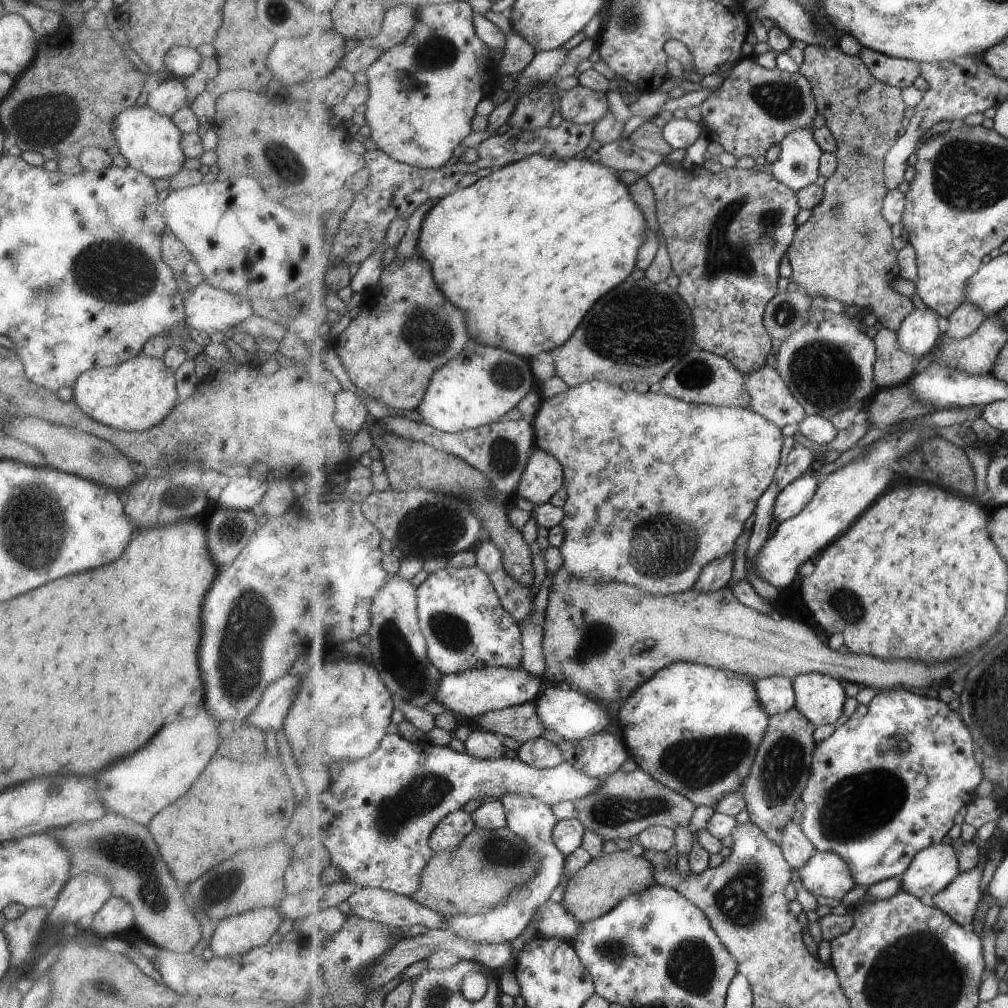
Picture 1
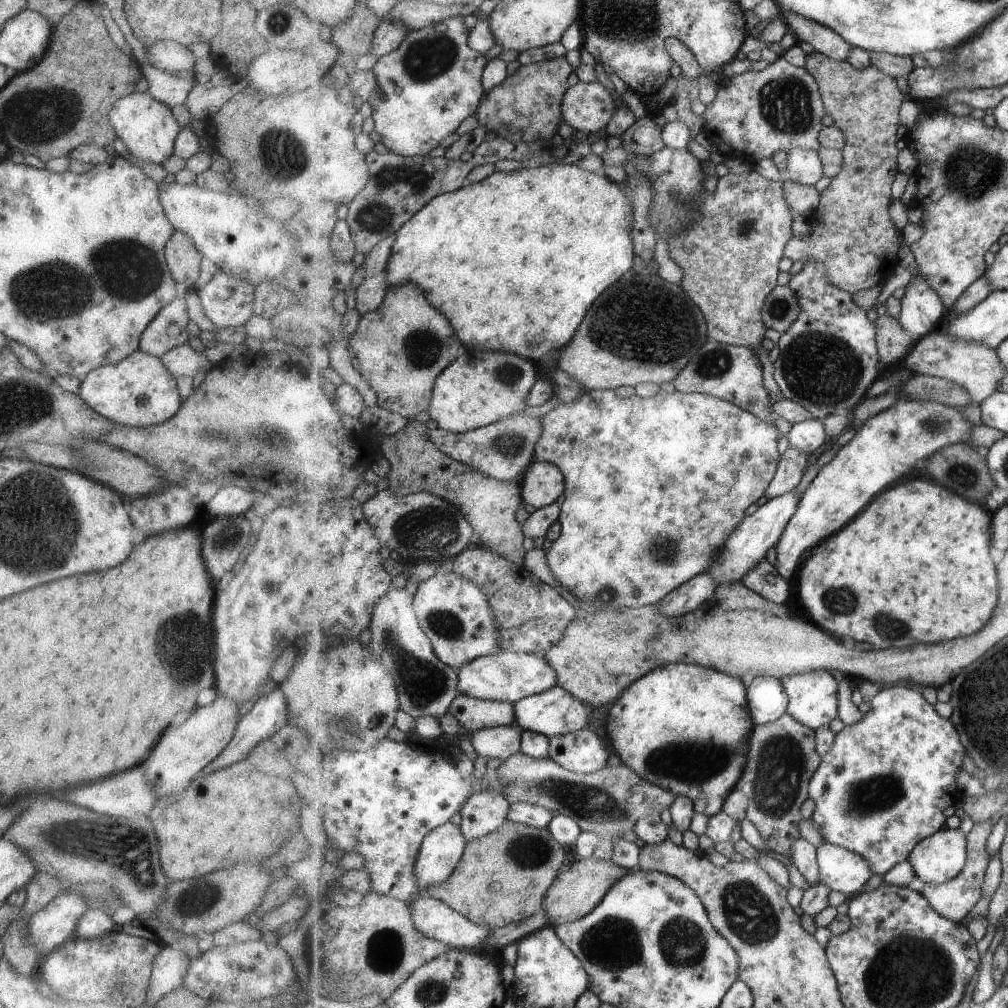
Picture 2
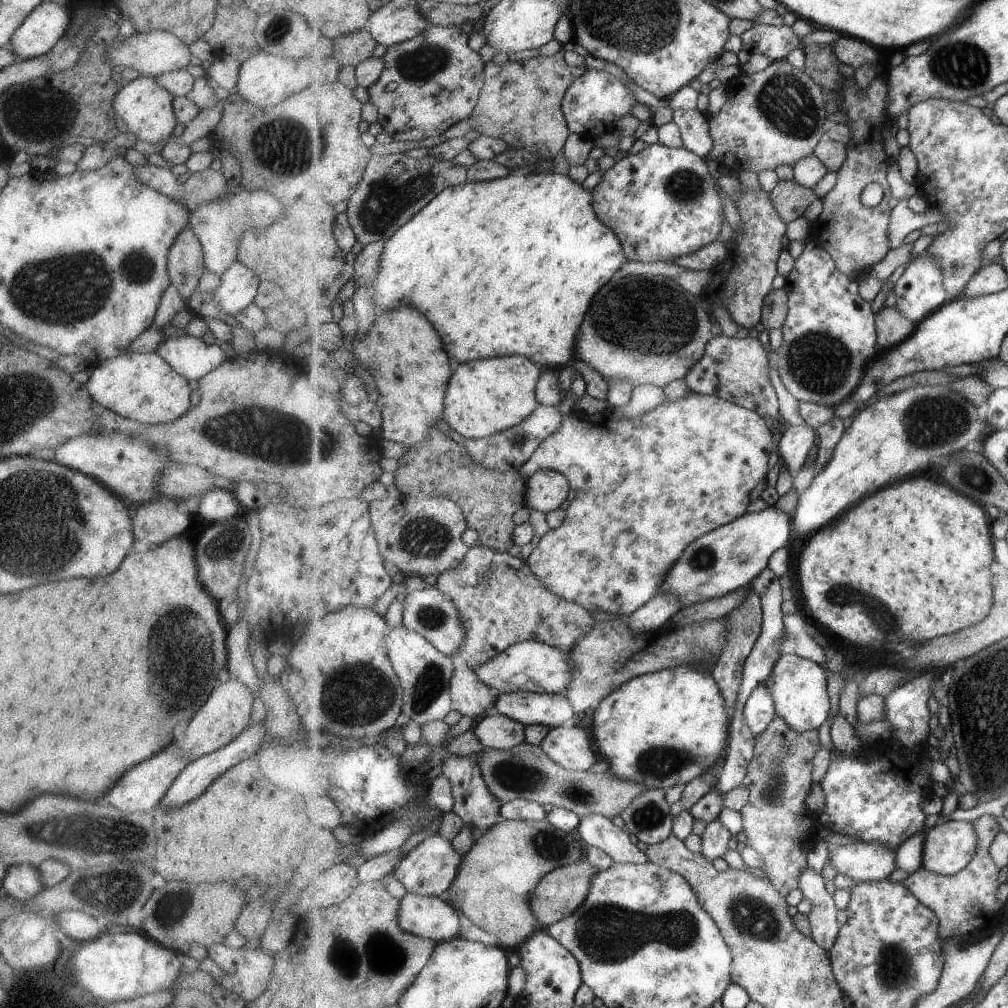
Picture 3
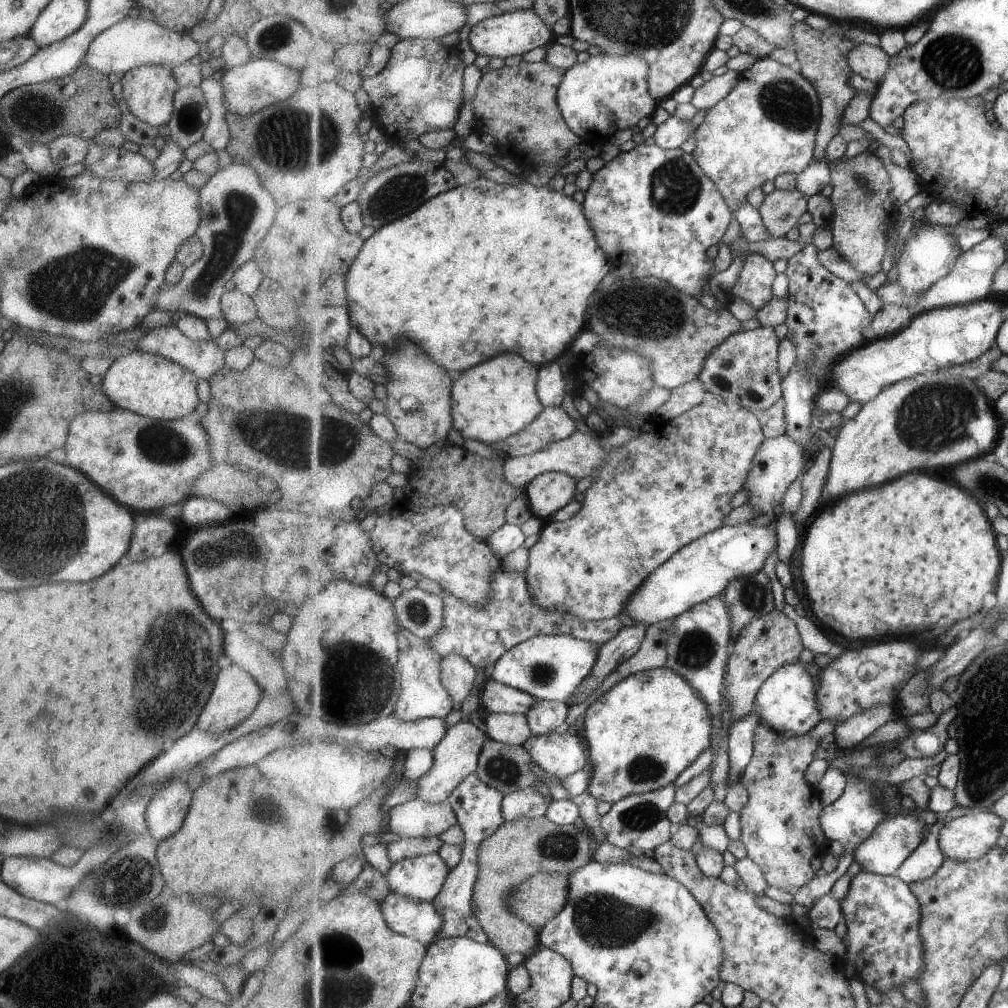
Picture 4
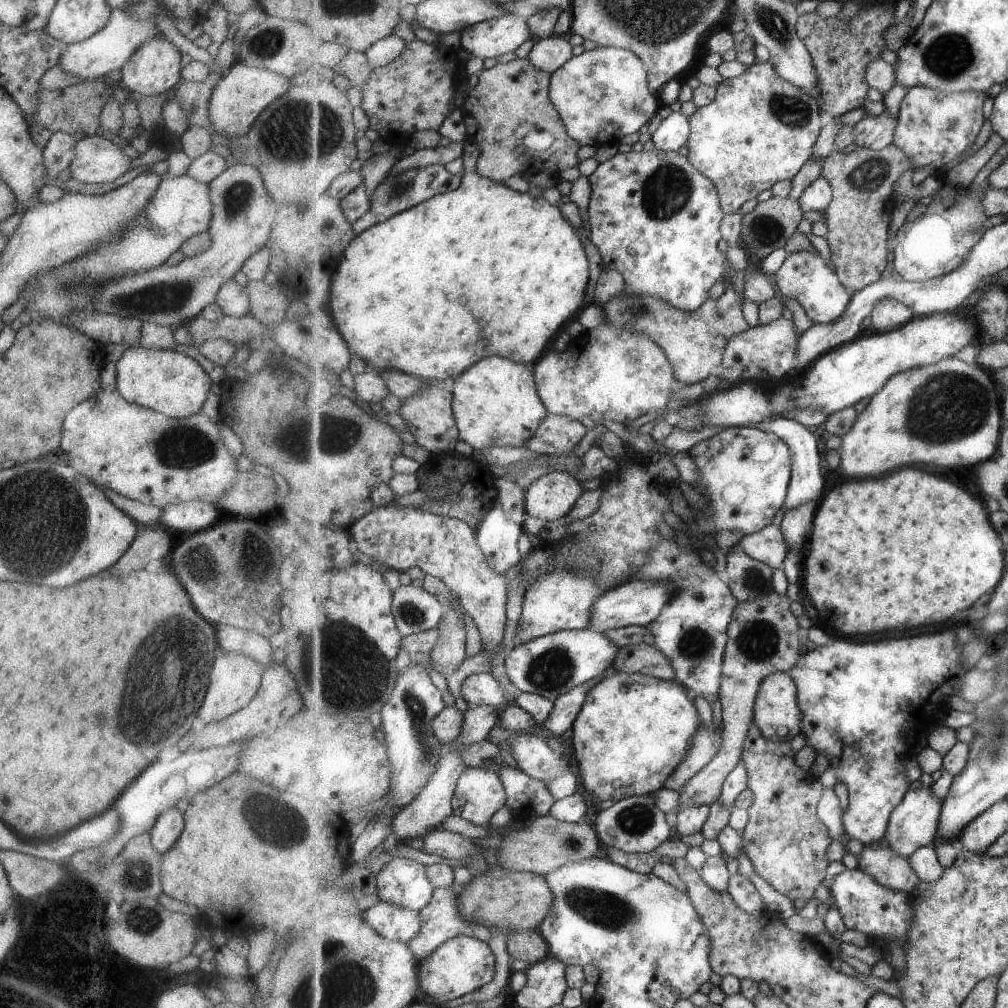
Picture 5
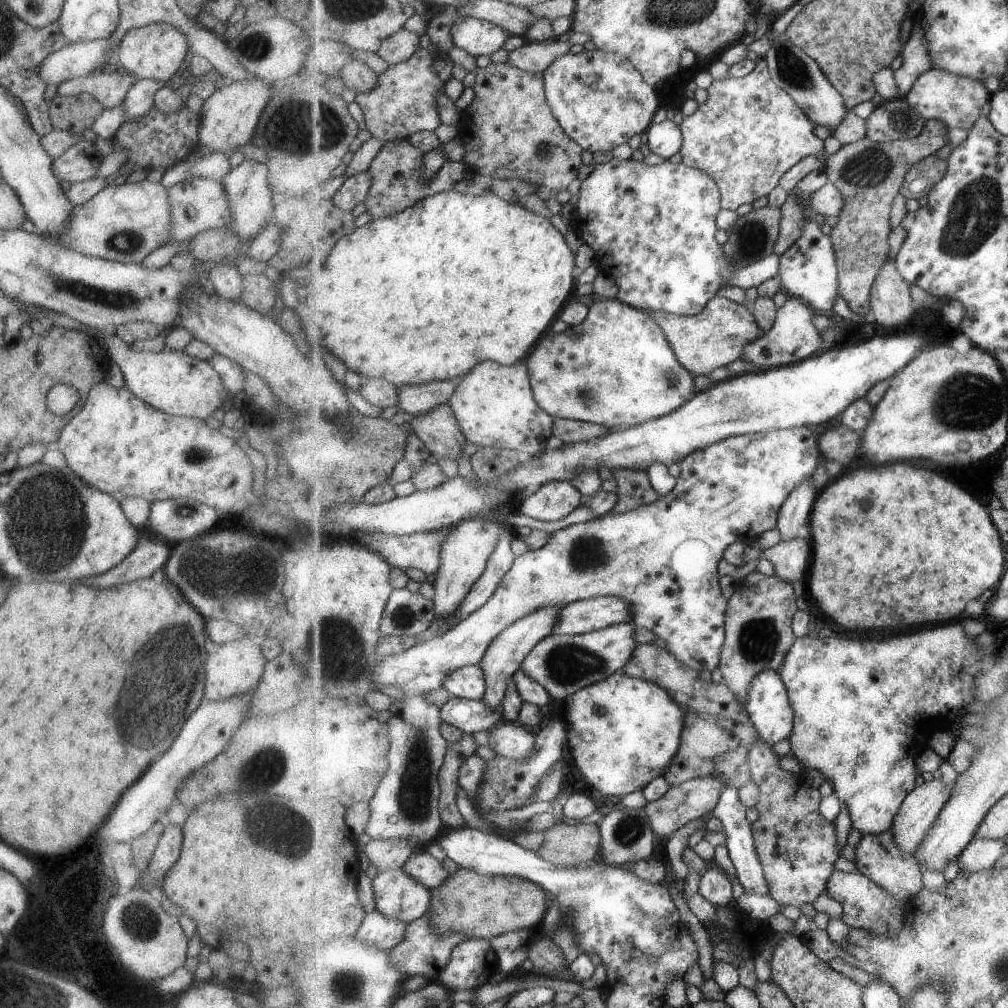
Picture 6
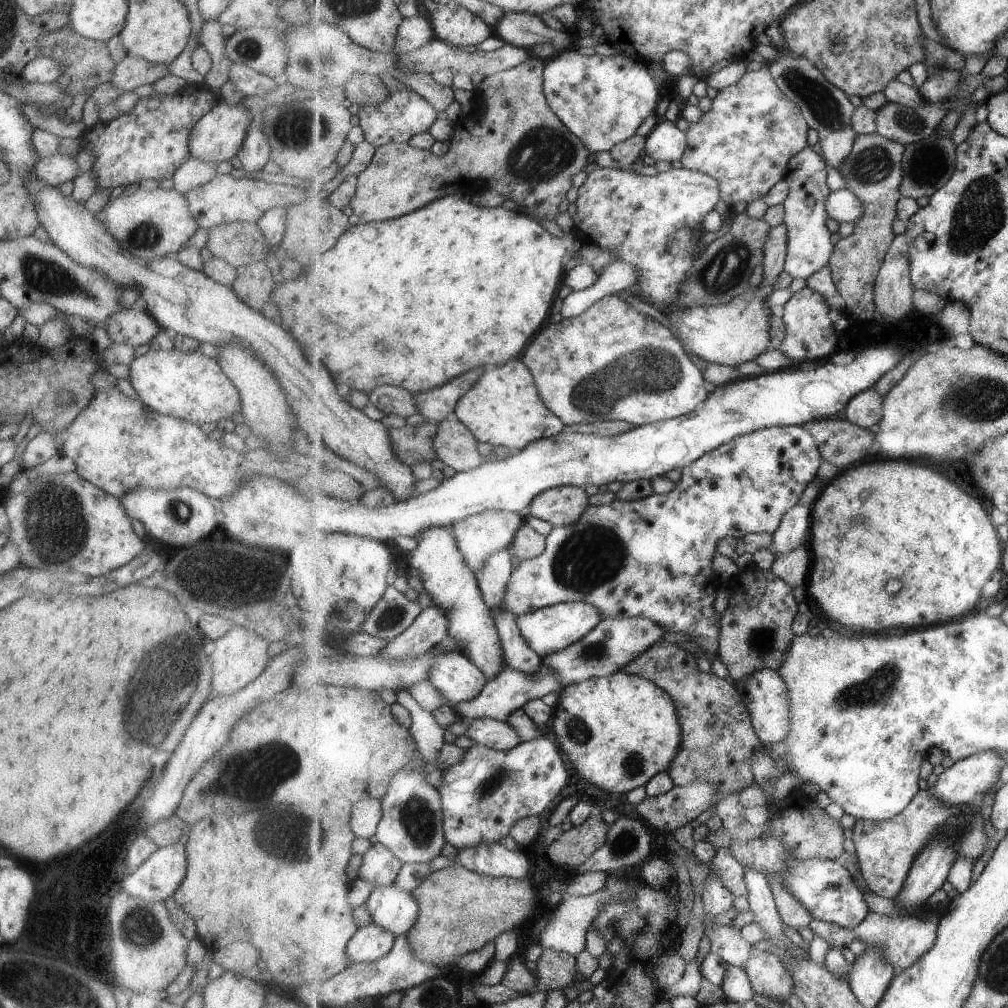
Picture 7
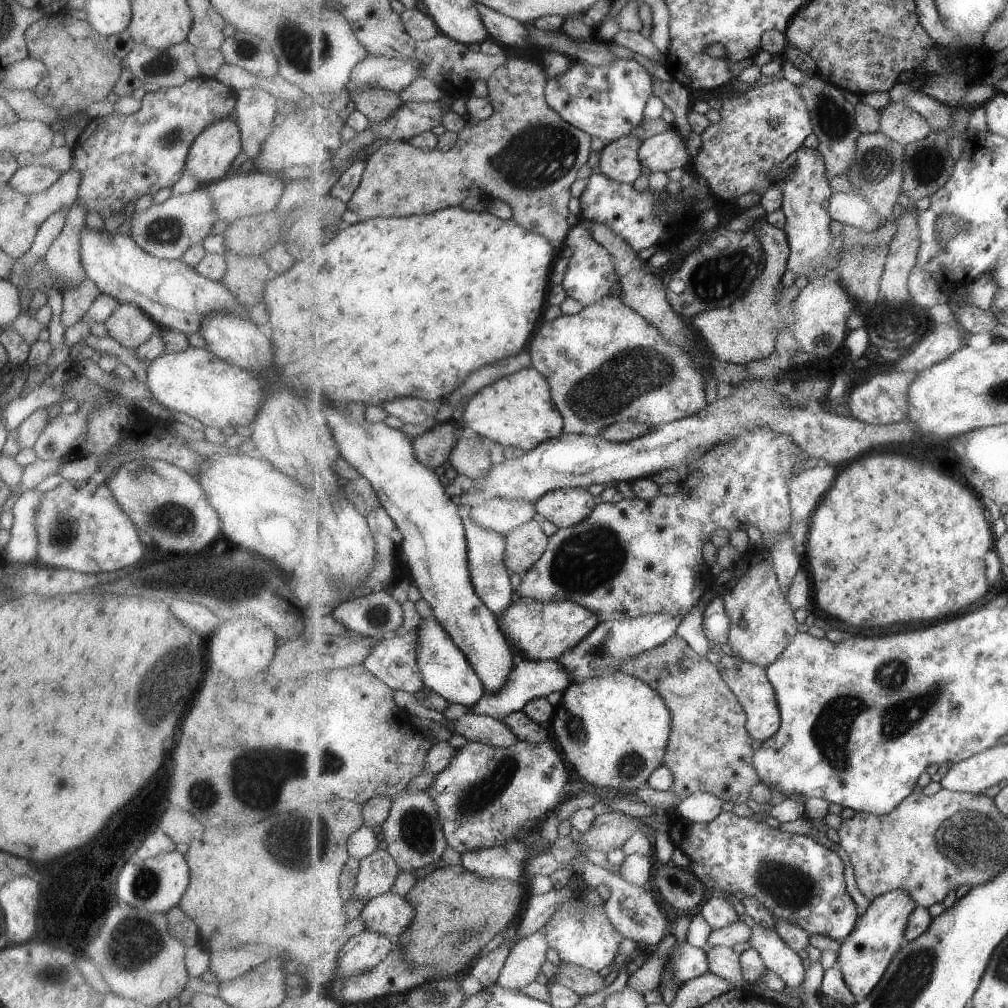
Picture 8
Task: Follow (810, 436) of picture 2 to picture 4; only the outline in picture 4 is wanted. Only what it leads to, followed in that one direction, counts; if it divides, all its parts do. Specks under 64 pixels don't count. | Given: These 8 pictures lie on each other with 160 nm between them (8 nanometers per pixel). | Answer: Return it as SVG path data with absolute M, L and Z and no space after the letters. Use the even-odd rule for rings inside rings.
M787 434L766 437L766 440L762 442L762 448L758 450L758 454L754 458L750 476L746 478L745 488L749 492L747 503L759 512L758 515L773 512L775 506L783 502L783 498L789 490L789 484L793 484L800 474L804 474L808 466L802 443L798 443Z

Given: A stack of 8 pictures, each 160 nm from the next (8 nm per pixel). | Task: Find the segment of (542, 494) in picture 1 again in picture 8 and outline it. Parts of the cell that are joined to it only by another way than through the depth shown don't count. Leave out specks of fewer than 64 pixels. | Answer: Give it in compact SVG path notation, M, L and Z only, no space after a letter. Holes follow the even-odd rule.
M565 487L550 491L545 494L545 496L542 496L536 502L536 509L538 517L544 517L548 521L554 523L558 528L569 528L589 517L599 503L601 503L601 498L599 496L593 496L586 488Z

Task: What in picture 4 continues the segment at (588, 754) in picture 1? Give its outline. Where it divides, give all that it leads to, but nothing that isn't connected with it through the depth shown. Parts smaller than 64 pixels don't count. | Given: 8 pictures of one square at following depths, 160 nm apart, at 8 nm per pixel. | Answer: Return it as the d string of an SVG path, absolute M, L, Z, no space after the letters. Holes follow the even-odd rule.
M553 731L544 735L533 735L524 742L523 746L532 754L537 765L559 779L580 771L587 764L587 752L581 740L572 732L557 734Z

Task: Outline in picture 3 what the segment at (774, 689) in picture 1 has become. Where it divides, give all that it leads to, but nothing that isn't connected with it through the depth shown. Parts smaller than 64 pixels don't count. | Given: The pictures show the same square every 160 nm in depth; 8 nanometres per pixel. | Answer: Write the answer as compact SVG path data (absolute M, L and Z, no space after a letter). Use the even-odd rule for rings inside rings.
M761 683L748 698L744 708L744 717L751 732L757 736L767 730L767 727L778 716L776 704L767 686Z

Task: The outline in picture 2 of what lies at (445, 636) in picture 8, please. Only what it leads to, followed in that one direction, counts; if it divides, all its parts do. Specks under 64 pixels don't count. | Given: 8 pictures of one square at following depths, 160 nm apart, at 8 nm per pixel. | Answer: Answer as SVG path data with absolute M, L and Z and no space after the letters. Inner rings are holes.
M557 685L548 691L522 698L514 704L516 724L522 729L547 735L549 738L575 731L580 731L589 724L589 710L583 701L579 700L571 691Z

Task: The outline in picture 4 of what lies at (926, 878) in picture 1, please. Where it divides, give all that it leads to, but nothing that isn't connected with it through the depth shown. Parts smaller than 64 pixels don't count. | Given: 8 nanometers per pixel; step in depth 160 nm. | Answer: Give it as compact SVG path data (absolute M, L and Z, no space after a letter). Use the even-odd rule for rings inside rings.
M992 808L953 819L941 829L941 850L956 861L981 858L998 844L1005 821Z

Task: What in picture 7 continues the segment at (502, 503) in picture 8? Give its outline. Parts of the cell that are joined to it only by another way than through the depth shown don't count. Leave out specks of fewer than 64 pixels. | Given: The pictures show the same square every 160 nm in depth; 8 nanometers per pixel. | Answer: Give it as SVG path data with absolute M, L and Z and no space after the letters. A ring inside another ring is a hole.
M496 510L468 516L462 521L453 524L452 530L455 533L457 544L475 574L485 564L489 556L494 555L502 548L510 546L517 531L526 524L526 518L527 516L524 516L522 513Z

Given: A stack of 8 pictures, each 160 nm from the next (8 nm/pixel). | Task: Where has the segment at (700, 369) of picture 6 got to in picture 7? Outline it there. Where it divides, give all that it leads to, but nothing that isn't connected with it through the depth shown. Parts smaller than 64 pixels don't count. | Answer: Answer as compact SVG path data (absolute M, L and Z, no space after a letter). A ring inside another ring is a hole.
M785 224L772 228L764 246L764 272L761 282L736 296L731 302L724 305L701 305L683 311L676 309L677 313L667 317L689 354L692 353L708 364L738 367L771 349L770 321L773 310L767 298L772 292L776 292L776 279L786 270L788 241L788 227Z

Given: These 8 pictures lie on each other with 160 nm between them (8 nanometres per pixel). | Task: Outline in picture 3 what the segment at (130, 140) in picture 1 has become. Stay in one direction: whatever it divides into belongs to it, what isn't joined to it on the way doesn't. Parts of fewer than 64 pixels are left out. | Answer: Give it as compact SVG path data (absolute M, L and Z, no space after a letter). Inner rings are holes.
M136 77L130 80L112 98L112 109L123 120L127 130L135 134L139 140L145 142L161 142L171 138L171 131L175 128L176 116L172 107L174 96L167 92L151 77Z

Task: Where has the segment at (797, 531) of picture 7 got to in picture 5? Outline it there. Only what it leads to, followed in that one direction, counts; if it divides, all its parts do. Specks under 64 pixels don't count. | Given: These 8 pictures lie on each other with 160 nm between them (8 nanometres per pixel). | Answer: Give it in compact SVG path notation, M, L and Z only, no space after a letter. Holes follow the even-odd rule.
M771 420L765 421L760 427L764 431L778 434L783 440L786 440L791 447L794 454L794 465L792 468L792 479L790 482L790 488L788 489L788 495L784 504L784 513L794 511L801 505L807 504L810 500L821 500L823 488L827 488L827 472L828 470L821 468L821 454L819 454L819 444L817 444L817 438L813 434L813 428L804 426L799 422L793 420Z

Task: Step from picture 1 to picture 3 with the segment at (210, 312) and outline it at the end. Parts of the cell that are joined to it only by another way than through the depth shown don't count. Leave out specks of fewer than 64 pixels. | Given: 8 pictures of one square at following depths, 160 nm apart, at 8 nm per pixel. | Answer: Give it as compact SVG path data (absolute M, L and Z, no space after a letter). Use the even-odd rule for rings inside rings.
M233 261L220 277L219 286L212 292L220 311L233 315L252 302L259 279L243 263Z

